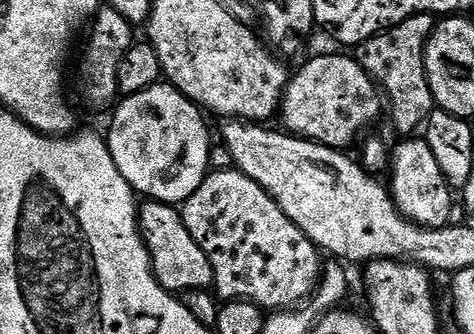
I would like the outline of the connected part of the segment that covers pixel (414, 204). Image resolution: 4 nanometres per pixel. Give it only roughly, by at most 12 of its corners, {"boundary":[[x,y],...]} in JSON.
{"boundary":[[421,137],[391,151],[391,194],[420,227],[453,215],[448,181]]}

